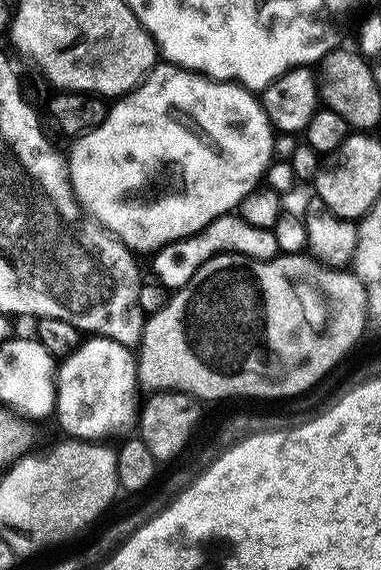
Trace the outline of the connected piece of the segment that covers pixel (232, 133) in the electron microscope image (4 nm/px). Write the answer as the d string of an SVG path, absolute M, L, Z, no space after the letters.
M171 63L157 64L132 92L124 94L109 108L101 125L89 129L87 133L80 134L71 142L72 150L66 153L66 164L68 166L68 181L72 185L72 196L76 198L81 210L91 220L104 226L123 245L127 245L137 254L151 254L164 245L169 245L172 241L202 231L202 227L206 227L223 213L233 212L239 206L241 199L265 180L268 167L274 160L272 155L272 138L274 136L272 124L268 121L267 115L264 114L263 104L257 98L255 101L252 97L255 96L243 85L213 81L211 77L205 77L202 73L194 73L191 69L181 69L180 66Z

